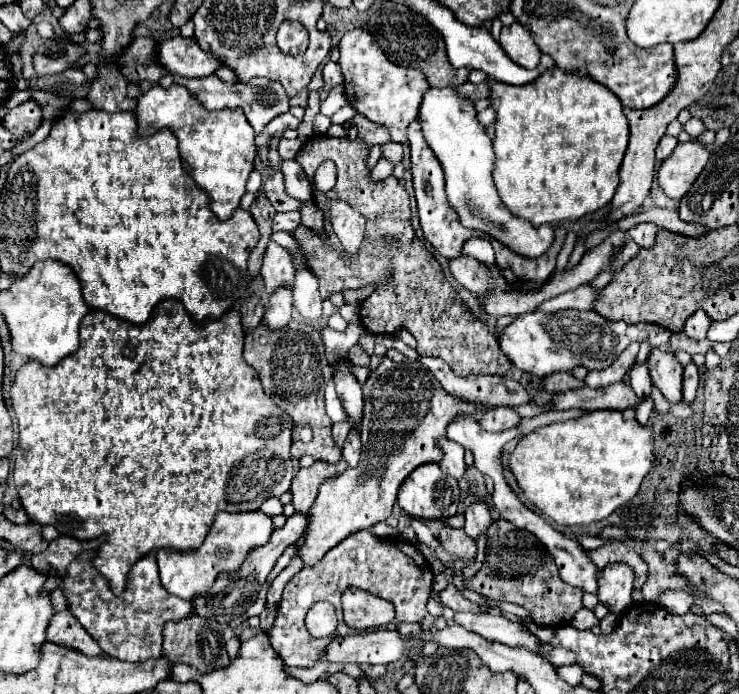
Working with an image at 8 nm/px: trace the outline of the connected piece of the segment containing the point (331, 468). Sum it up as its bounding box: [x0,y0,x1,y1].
[292,462,346,514]

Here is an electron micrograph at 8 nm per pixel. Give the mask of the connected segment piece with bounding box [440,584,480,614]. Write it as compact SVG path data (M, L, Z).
M448 584L448 588L440 592L440 598L442 598L442 604L450 606L454 612L474 612L474 614L480 612L480 606L466 600L454 584Z

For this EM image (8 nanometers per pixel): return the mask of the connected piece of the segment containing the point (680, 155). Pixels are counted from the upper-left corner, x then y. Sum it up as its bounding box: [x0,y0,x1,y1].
[658,140,710,200]

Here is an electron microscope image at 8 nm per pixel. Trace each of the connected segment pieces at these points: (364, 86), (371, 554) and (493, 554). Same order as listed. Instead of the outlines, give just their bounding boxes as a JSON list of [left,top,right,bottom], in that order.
[[338,28,430,144],[268,530,434,668],[466,520,582,628]]

